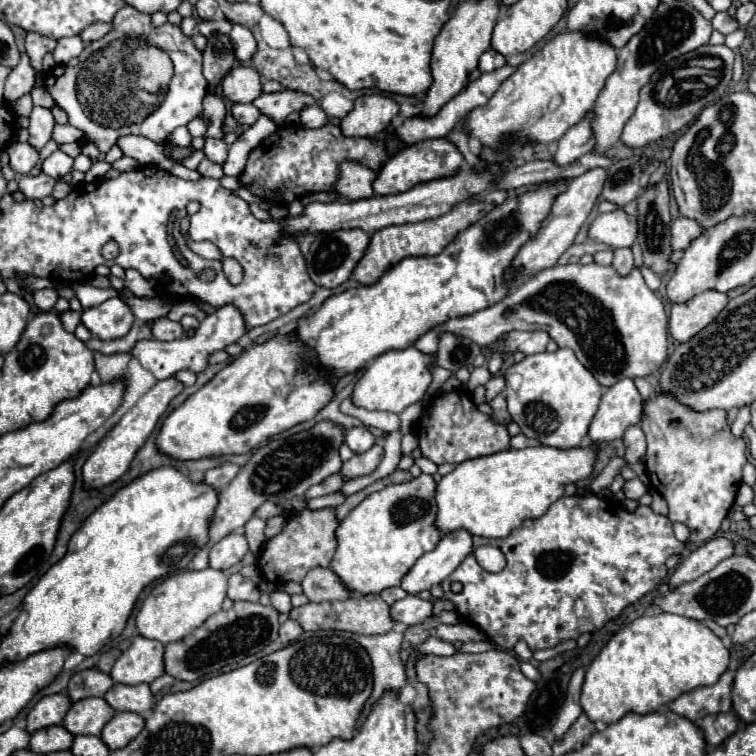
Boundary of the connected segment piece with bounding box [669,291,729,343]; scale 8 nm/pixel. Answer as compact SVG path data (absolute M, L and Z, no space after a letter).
M705 291L687 303L677 303L669 315L669 333L675 341L687 343L703 331L727 305L727 295L719 291Z

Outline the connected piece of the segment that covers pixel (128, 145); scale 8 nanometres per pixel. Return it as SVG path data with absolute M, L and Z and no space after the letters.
M127 135L127 137L121 137L117 141L117 145L123 149L125 155L137 159L141 165L145 167L159 167L159 169L165 169L181 179L189 179L189 181L197 181L201 179L199 171L191 171L191 169L185 169L183 165L177 165L173 159L165 157L163 155L163 147L153 143L151 139L145 139L145 137L135 137L135 135Z

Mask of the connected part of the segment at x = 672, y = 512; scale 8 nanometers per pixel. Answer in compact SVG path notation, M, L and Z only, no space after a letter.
M651 393L651 397L643 403L643 417L639 421L645 437L647 437L647 455L645 467L651 475L651 485L669 505L669 519L685 523L691 531L691 541L705 543L715 537L721 529L721 521L727 517L735 493L741 481L741 469L747 463L747 441L743 437L735 437L727 423L727 411L691 411L691 407L683 407L675 399L675 395L667 393Z

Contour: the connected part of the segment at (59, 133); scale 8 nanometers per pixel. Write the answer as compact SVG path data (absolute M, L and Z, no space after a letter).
M55 125L53 127L53 141L55 143L73 143L73 141L83 141L83 133L71 125Z

